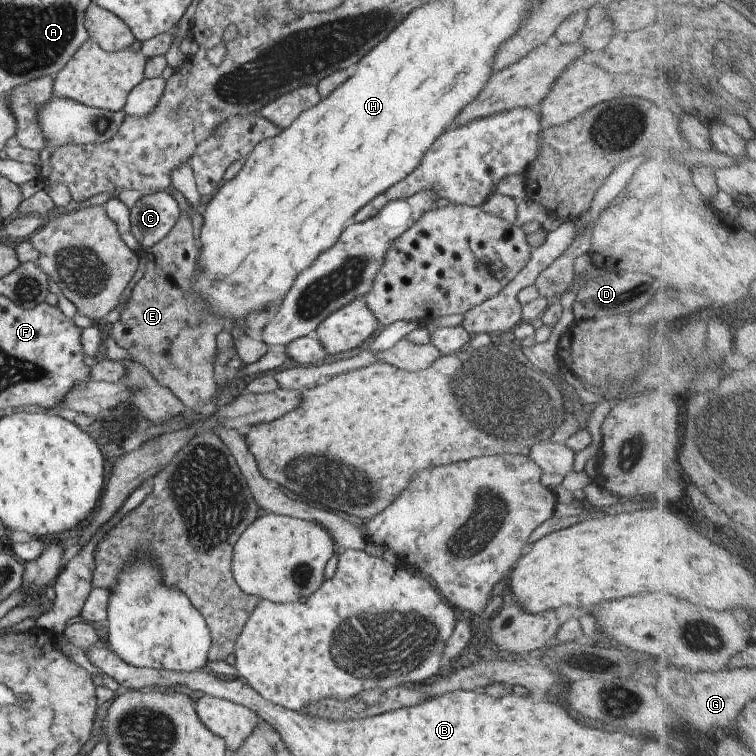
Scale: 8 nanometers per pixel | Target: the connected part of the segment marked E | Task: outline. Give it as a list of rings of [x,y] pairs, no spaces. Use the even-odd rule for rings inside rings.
[[[179,216],[161,240],[143,250],[143,275],[129,290],[119,317],[109,330],[115,344],[167,387],[185,408],[197,409],[195,419],[215,410],[215,403],[211,402],[217,386],[212,365],[215,336],[227,327],[225,320],[211,315],[202,297],[190,290],[190,282],[198,273],[198,246],[189,218]]]

